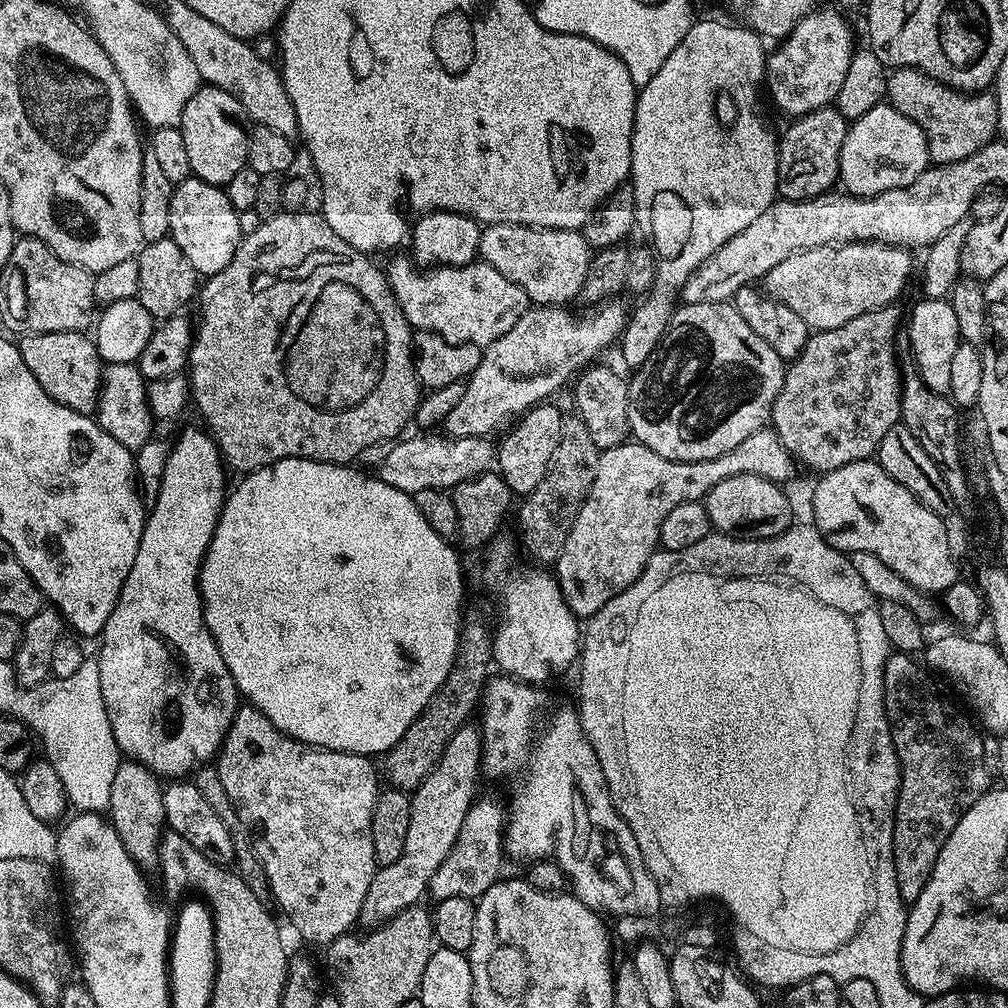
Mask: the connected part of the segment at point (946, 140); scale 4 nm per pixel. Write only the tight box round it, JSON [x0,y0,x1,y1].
[886,68,998,165]

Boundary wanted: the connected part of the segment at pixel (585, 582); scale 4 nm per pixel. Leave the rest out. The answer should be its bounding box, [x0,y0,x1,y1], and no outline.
[554,426,796,618]

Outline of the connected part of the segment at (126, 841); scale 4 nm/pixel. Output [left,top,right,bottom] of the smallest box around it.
[106,759,166,869]

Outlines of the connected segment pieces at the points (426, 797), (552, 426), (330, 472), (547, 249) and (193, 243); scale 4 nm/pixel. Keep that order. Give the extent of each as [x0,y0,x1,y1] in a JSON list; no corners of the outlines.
[[359,723,484,930],[494,402,563,497],[200,458,465,758],[478,224,593,306],[168,178,242,278]]

